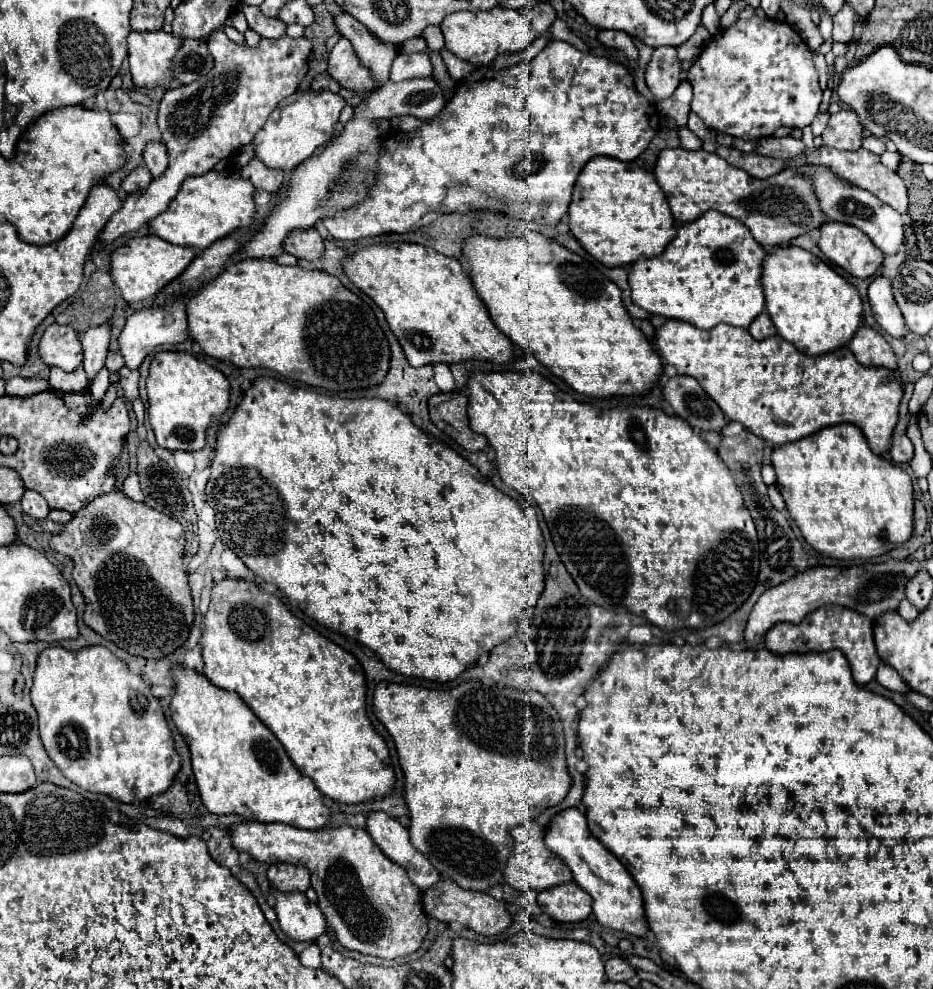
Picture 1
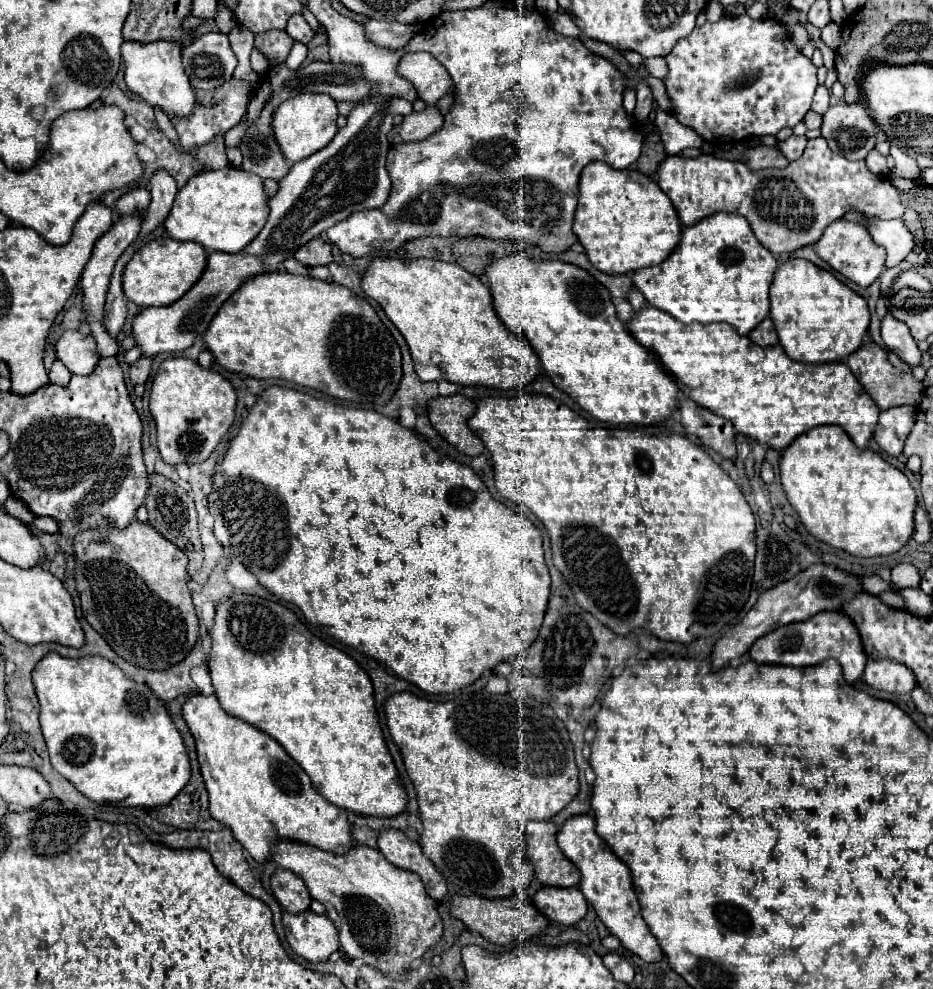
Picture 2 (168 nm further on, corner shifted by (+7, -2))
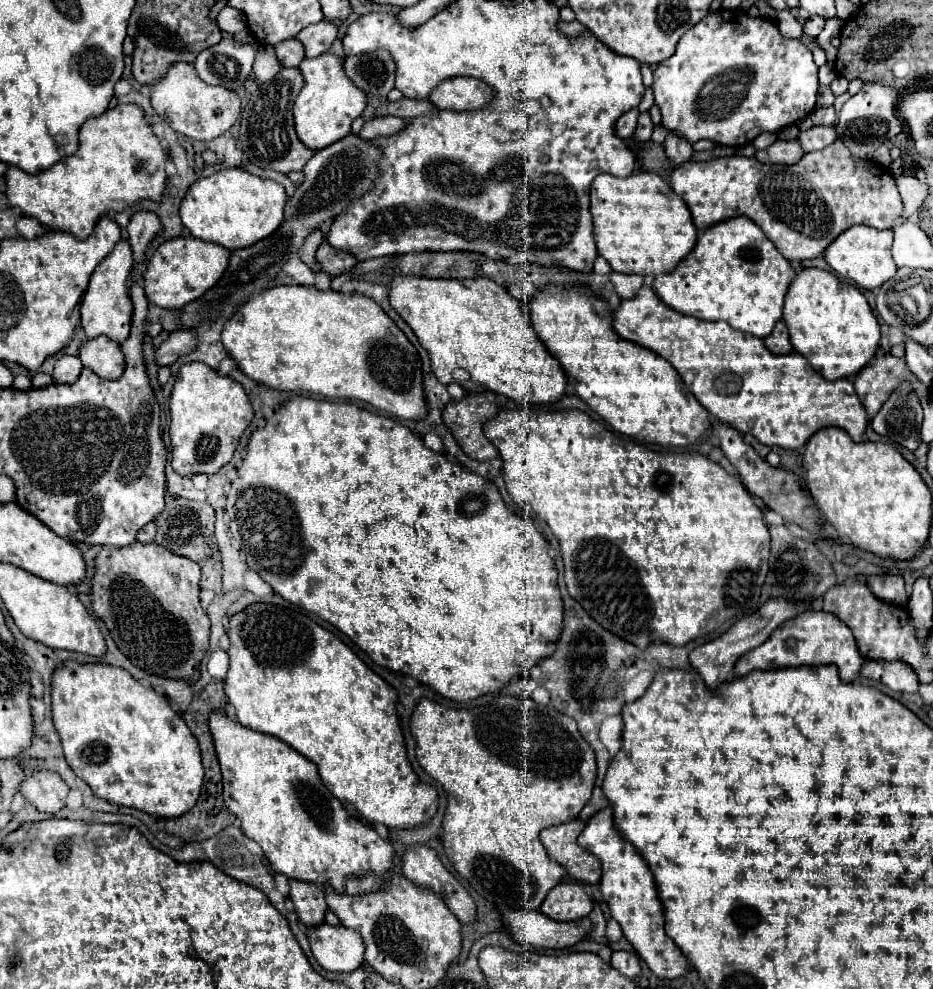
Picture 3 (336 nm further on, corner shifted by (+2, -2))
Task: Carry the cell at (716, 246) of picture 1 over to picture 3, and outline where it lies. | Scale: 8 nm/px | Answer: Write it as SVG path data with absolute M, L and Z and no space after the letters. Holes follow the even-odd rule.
M735 216L703 230L695 248L671 274L653 282L659 298L673 310L701 320L725 320L735 330L767 338L783 316L783 300L795 270L763 230L747 216Z

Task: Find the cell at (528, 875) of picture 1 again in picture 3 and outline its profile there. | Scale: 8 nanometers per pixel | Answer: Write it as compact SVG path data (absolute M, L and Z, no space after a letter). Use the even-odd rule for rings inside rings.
M571 820L541 832L541 842L547 854L561 862L569 874L569 878L583 884L599 884L601 882L601 860L595 858L587 848L577 844L577 836L583 832L583 820Z

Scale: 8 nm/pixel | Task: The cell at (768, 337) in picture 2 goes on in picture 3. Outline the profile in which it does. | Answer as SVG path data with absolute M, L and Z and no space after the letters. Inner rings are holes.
M777 322L771 336L765 338L765 346L773 352L773 354L789 354L793 352L793 346L789 342L789 332L785 322Z

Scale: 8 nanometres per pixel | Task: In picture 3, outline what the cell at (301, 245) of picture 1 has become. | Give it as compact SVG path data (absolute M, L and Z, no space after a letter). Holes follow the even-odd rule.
M323 242L323 244L319 246L317 254L321 254L321 270L323 270L325 274L333 276L333 278L339 276L339 274L343 274L343 272L347 272L347 270L351 270L351 268L357 266L357 262L359 262L355 256L351 256L351 254L347 254L347 252L341 252L341 250L329 246L327 242Z

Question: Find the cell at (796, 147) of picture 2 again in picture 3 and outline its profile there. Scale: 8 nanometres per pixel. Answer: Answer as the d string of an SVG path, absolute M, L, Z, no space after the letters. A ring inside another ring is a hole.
M811 126L809 130L803 130L799 134L799 140L801 140L801 146L805 148L805 152L821 150L837 140L835 126Z

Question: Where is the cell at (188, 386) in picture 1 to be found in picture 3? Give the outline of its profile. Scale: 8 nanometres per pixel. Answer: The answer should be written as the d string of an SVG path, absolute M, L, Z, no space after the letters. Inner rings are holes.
M185 364L171 394L171 464L179 476L193 476L199 472L215 474L231 462L239 438L253 420L253 406L243 386L229 376L221 376L207 364Z

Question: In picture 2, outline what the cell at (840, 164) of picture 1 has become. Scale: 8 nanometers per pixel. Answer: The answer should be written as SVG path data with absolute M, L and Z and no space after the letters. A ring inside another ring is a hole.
M822 136L808 140L800 160L790 162L784 170L766 168L752 172L742 162L720 160L710 154L698 158L666 156L658 166L658 186L672 200L682 226L692 226L716 212L740 214L748 220L760 244L772 254L794 252L800 246L814 244L824 228L840 220L848 210L860 210L866 216L884 220L904 214L898 190L888 176L872 174L864 160L850 162L832 152Z

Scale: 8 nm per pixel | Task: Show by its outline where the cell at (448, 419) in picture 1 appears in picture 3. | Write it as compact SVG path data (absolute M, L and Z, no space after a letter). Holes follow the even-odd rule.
M467 394L459 402L451 402L443 410L443 422L463 448L463 452L473 460L493 460L499 456L497 448L485 438L483 426L493 416L497 416L497 394Z

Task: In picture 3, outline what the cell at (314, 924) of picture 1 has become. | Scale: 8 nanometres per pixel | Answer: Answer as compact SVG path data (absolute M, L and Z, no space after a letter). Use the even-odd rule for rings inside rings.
M321 924L307 930L315 960L329 972L355 972L363 964L365 942L345 926Z

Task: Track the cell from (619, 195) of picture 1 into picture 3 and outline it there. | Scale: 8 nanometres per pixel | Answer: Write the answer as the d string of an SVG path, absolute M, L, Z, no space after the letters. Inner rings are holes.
M639 172L627 178L599 174L591 186L591 214L593 214L597 250L609 262L613 272L639 274L645 278L669 274L693 250L697 242L697 228L693 224L693 218L685 200L677 196L673 188L659 174Z

